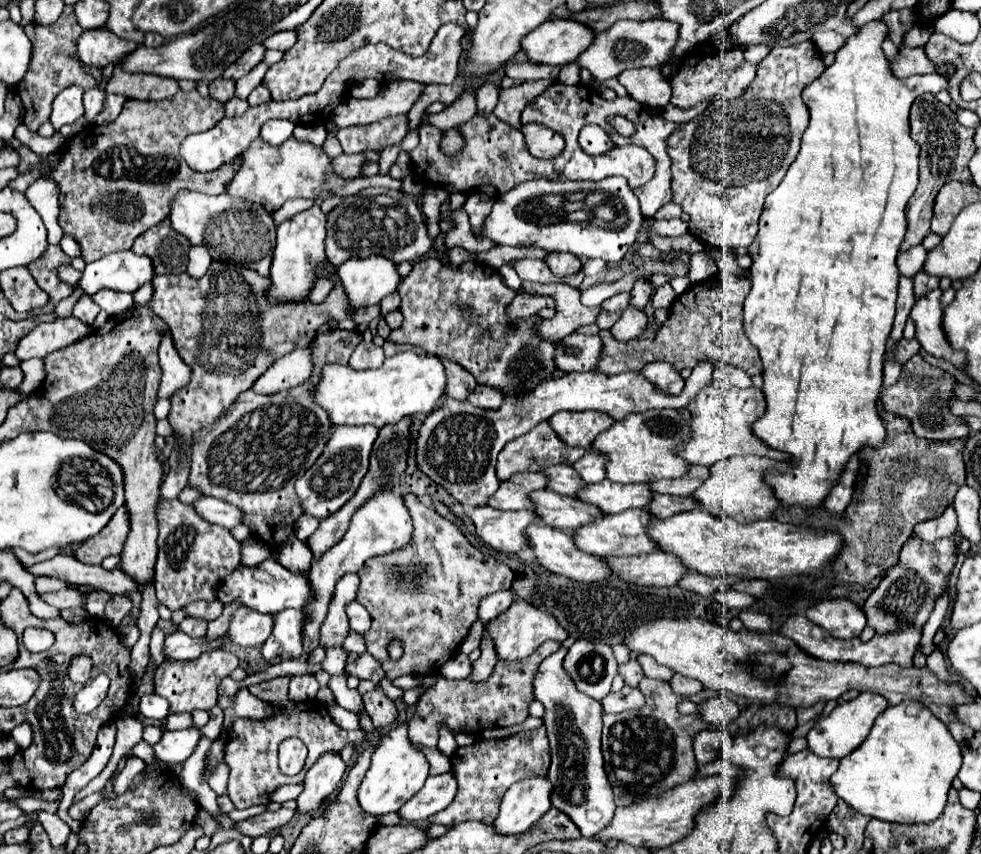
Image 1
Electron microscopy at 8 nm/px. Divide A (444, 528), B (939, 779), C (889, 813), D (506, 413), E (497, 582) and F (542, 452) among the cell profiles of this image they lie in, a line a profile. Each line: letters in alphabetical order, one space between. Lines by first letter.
A E
B C
D
F

